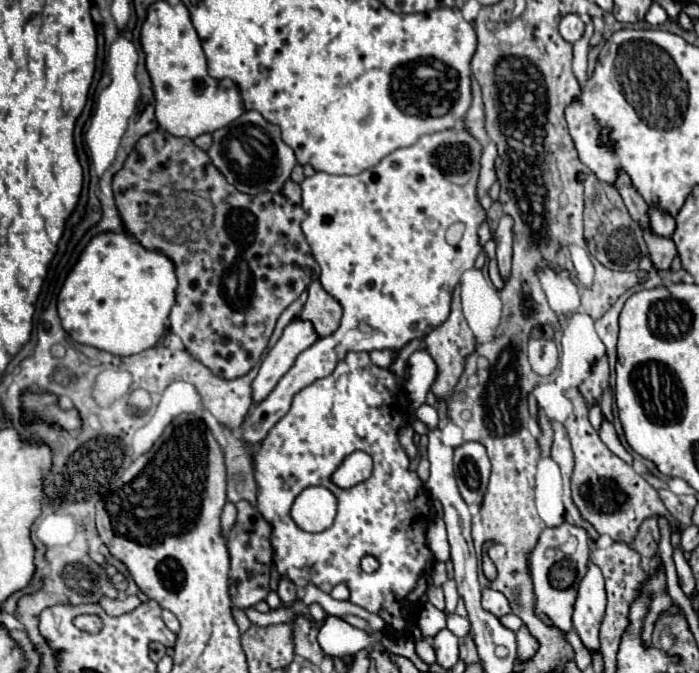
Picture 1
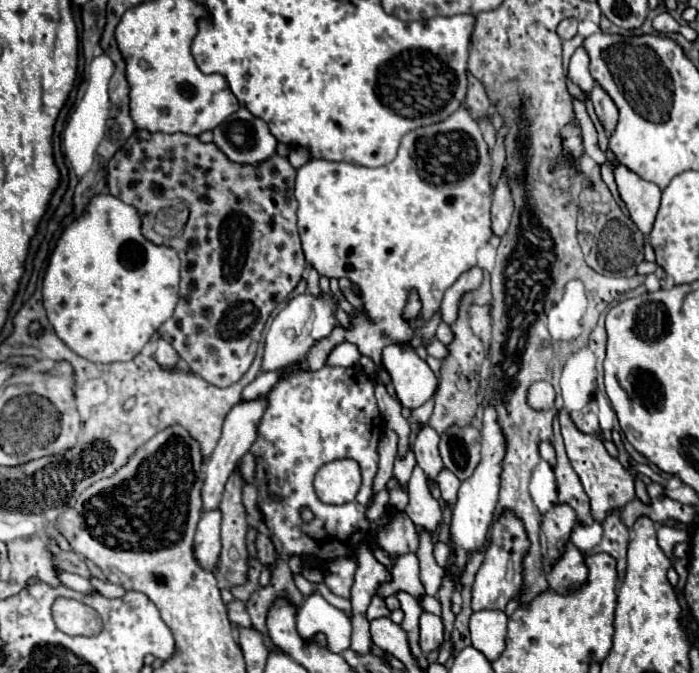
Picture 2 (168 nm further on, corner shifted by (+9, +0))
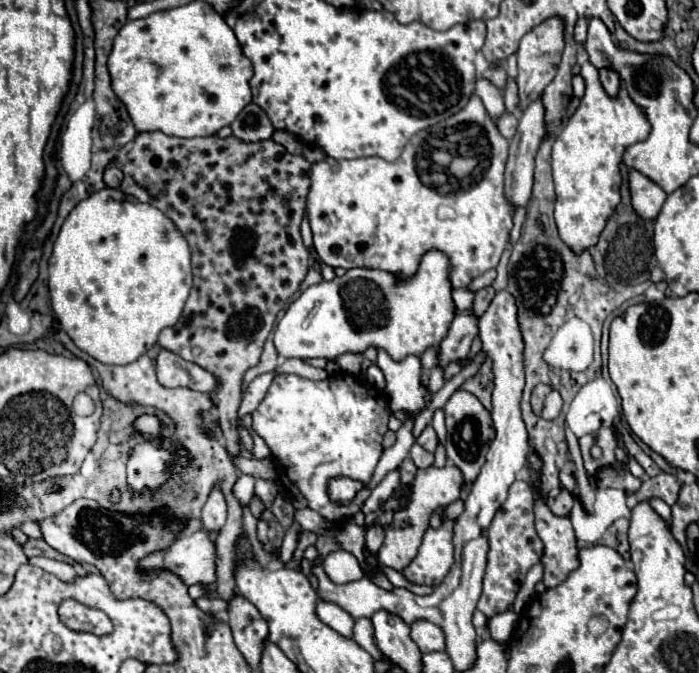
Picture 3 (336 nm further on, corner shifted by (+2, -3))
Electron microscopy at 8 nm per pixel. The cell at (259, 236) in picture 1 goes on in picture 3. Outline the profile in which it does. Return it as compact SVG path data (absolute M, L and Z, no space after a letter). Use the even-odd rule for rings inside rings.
M140 132L134 138L134 148L122 162L124 180L120 190L168 214L190 244L194 286L178 324L162 330L158 344L206 368L218 378L214 402L230 458L240 452L236 414L242 400L242 376L248 368L258 364L276 314L300 288L312 264L310 252L300 236L300 222L310 190L310 166L304 156L286 152L286 148L274 140L242 142L236 136L218 138L214 134L206 138L176 138L160 132Z

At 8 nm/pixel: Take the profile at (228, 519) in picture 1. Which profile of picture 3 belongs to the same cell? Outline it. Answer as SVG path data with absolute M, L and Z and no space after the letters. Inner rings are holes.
M198 530L186 538L178 538L170 548L148 554L138 562L142 572L166 570L182 578L184 584L214 584L216 582L214 542L206 530Z

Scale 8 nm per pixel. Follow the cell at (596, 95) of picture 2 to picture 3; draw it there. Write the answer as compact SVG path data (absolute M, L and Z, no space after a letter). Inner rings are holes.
M602 68L600 70L600 82L604 86L604 90L610 94L610 96L616 96L618 94L618 88L620 88L620 74L612 68Z

